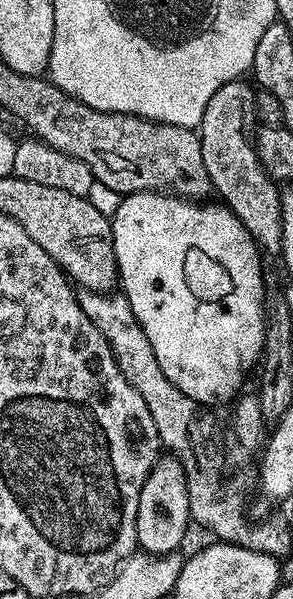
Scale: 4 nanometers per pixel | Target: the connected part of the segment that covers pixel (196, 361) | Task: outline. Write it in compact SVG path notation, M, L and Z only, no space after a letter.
M127 193L119 200L116 211L111 220L112 243L115 249L115 259L118 264L118 280L120 282L121 296L126 298L126 302L132 307L132 315L136 315L136 319L140 323L140 327L144 331L144 335L148 335L148 343L152 343L152 351L156 351L156 363L160 363L160 371L164 371L164 375L168 375L168 379L176 387L180 387L180 391L184 391L184 395L188 395L192 399L196 399L200 404L207 407L215 407L214 405L222 405L233 402L235 398L243 392L242 384L246 381L246 376L250 372L255 372L256 366L259 364L262 347L266 344L266 323L267 323L267 306L262 306L266 301L266 277L262 274L262 261L264 262L263 254L260 252L258 245L252 239L250 232L244 227L244 223L240 223L240 219L231 209L227 209L225 204L217 203L218 205L206 205L210 203L199 203L181 197L175 197L170 193Z

